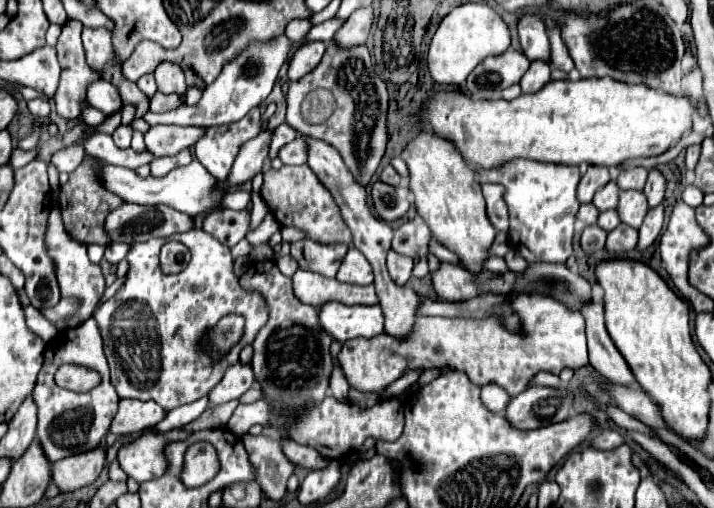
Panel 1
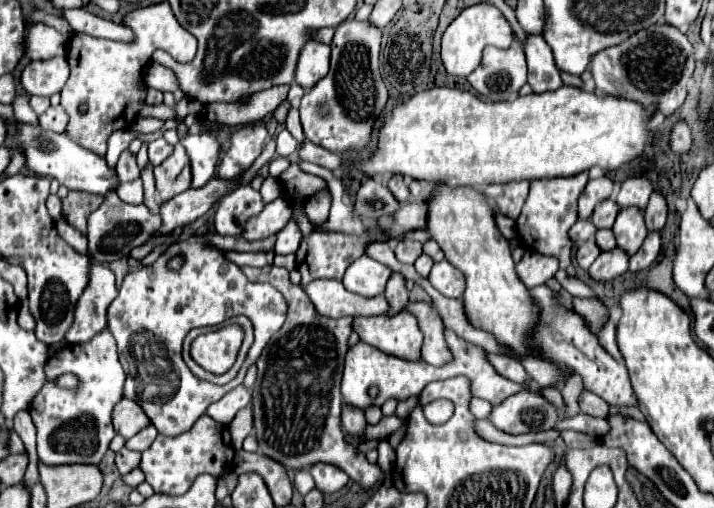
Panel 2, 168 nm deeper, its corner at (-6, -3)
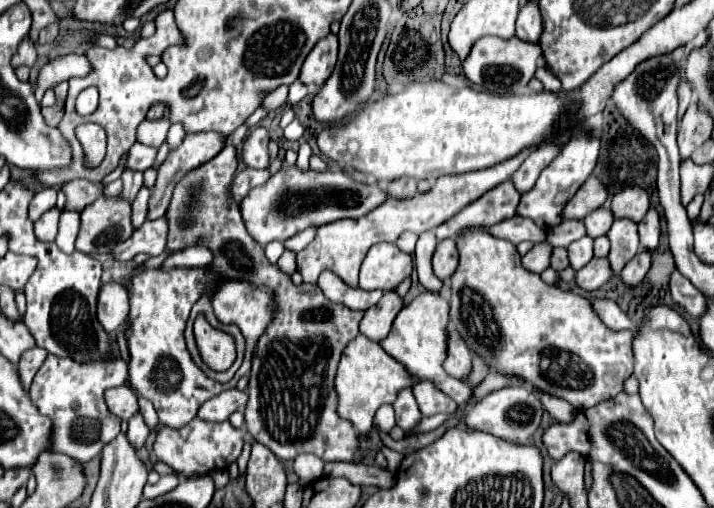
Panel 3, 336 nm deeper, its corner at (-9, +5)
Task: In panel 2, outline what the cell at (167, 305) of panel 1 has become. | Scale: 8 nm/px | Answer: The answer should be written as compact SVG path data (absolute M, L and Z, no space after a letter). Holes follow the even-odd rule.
M196 236L186 242L176 242L154 264L132 270L124 278L120 294L108 310L108 330L116 338L120 362L126 370L124 398L138 402L138 406L146 412L160 434L184 434L212 402L218 402L226 392L242 384L246 370L258 360L260 352L272 334L282 328L284 320L286 300L276 288L260 282L250 282L236 264L224 258L220 250L204 246ZM174 256L184 258L180 270L168 268L168 260ZM240 314L252 318L254 326L254 344L246 356L242 370L226 386L198 380L188 370L180 354L184 336L192 328L214 326L226 322L226 318Z

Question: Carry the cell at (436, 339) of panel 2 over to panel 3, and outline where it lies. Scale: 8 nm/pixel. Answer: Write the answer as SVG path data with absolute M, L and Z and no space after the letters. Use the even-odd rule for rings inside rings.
M447 330L447 358L443 368L449 376L459 380L463 380L471 370L471 350L467 350L467 344L459 334L455 334L455 330Z

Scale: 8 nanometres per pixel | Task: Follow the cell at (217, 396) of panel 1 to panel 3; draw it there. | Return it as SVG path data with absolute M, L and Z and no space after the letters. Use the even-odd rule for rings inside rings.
M233 388L233 390L227 390L223 394L213 396L211 400L207 400L199 408L197 416L203 418L203 420L207 420L207 422L223 422L235 410L243 410L245 404L247 404L247 392L241 392L241 390Z

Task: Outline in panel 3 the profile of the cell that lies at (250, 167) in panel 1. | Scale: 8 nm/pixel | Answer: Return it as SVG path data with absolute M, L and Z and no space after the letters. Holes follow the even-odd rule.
M163 216L157 220L147 220L141 228L137 228L127 242L121 242L113 250L113 256L123 262L133 260L133 256L139 252L159 256L165 250L165 244L167 244L167 218Z

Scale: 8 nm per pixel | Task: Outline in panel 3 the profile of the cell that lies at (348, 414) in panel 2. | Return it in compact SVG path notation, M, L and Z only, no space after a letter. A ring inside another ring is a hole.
M381 446L381 452L383 452L385 458L387 458L387 468L391 470L391 474L395 474L397 468L399 468L399 464L401 464L401 460L403 460L403 456L401 456L399 452L387 448L387 446Z

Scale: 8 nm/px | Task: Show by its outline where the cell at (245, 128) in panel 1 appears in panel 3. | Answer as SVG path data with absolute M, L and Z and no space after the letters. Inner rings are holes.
M257 126L249 132L249 136L243 142L241 150L241 162L249 168L267 168L269 166L269 132L263 126Z

